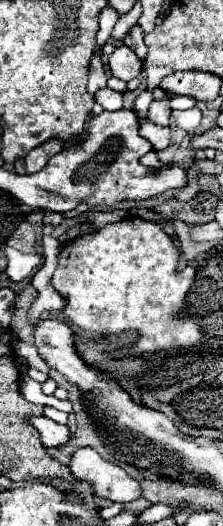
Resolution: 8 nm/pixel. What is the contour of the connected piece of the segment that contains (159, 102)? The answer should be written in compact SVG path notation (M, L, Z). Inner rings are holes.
M167 95L167 99L153 99L151 107L149 107L149 119L157 125L171 125L169 115L171 115L171 107L169 107L169 99L173 99L173 95Z

